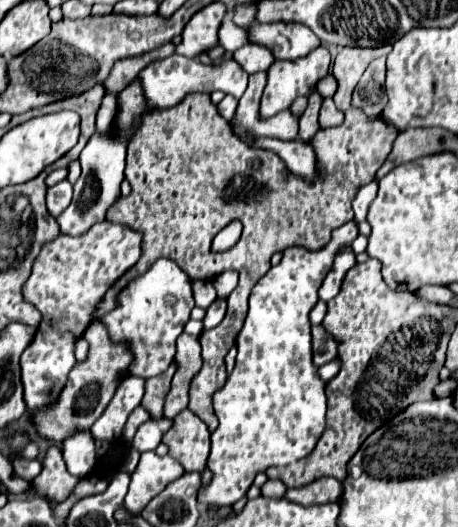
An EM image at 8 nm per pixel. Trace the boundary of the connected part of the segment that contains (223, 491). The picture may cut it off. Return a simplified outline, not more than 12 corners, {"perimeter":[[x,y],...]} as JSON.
{"perimeter":[[348,222],[284,250],[214,394],[202,506],[306,458],[326,428],[308,314]]}

